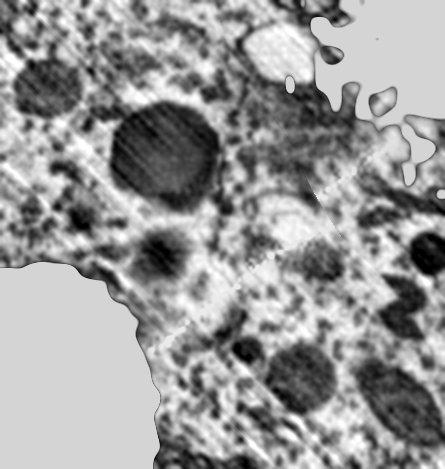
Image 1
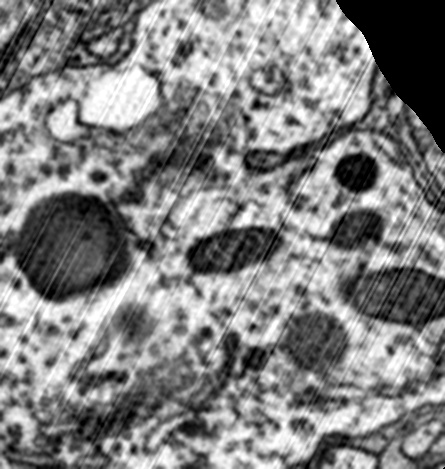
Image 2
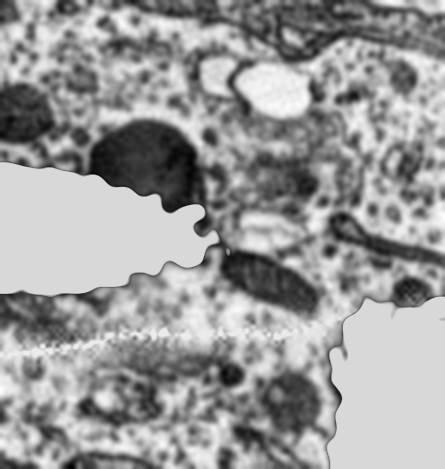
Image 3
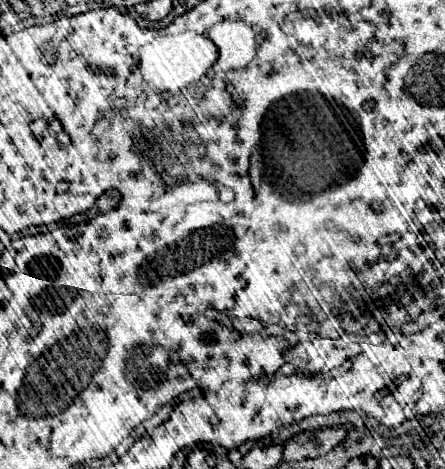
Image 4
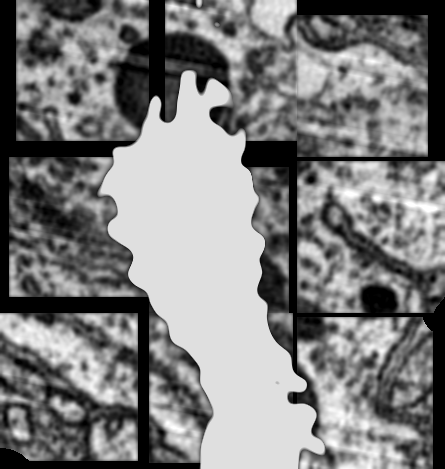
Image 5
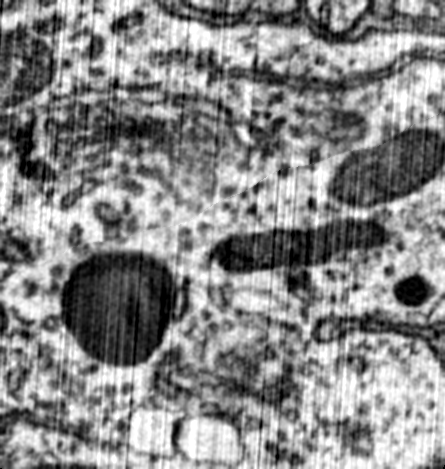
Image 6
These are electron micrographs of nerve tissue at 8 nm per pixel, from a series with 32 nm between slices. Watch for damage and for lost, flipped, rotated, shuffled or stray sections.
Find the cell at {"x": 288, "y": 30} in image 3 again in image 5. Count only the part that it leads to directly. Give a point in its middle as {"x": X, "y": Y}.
{"x": 325, "y": 30}

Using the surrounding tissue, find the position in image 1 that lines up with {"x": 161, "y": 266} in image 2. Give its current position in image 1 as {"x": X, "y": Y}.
{"x": 220, "y": 230}

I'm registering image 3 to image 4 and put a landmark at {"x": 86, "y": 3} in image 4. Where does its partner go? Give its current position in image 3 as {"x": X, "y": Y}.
{"x": 363, "y": 28}

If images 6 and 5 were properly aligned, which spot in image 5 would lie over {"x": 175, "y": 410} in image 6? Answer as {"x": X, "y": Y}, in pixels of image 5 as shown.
{"x": 281, "y": 41}

